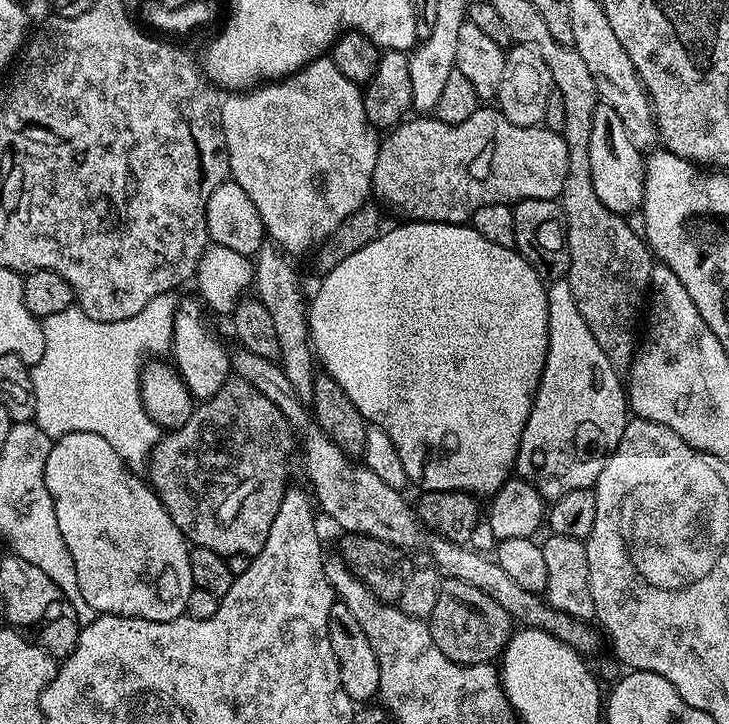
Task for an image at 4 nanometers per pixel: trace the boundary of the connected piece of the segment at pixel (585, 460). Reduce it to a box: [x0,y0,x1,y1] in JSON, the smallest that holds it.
[515,278,630,502]

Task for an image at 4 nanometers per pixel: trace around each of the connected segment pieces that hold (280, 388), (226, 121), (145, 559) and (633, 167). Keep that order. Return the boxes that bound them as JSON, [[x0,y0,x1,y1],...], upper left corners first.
[[230,348,602,654],[220,59,380,257],[45,433,192,622],[590,103,645,214]]

